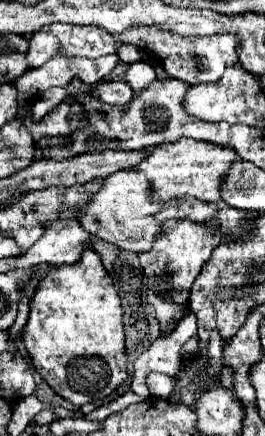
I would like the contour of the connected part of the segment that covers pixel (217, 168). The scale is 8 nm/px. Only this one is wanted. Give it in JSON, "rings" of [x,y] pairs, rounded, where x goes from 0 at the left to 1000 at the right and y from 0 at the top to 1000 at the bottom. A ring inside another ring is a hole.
{"rings":[[[672,319],[634,333],[596,333],[558,365],[543,365],[528,378],[498,388],[536,392],[574,415],[589,447],[604,447],[611,456],[725,447],[755,461],[815,466],[838,456],[830,433],[891,360],[898,351],[868,337],[830,337],[830,333],[808,333],[785,323],[740,323],[740,319]]]}

